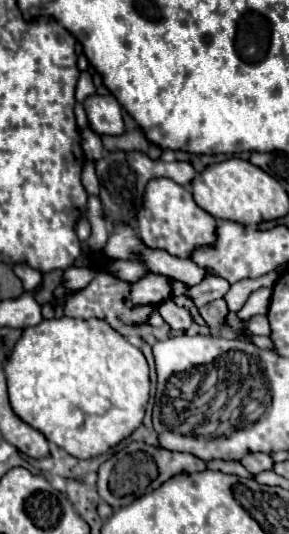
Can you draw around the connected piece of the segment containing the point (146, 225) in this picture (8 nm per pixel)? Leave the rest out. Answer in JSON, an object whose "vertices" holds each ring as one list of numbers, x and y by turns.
{"vertices":[[156,177,146,185,144,201,136,215,136,227,148,247,166,249,170,255,180,259,190,257,192,249,214,243,216,239,216,219,192,201,192,193,184,185,178,185,166,177]]}

